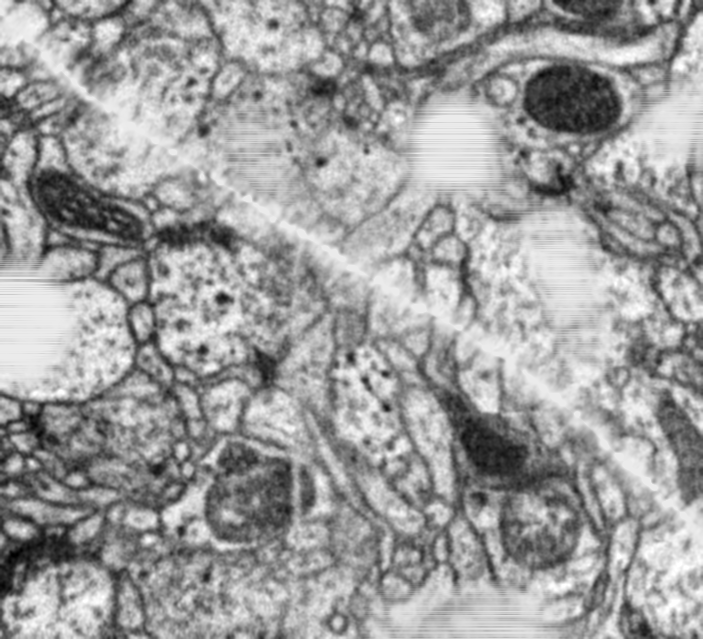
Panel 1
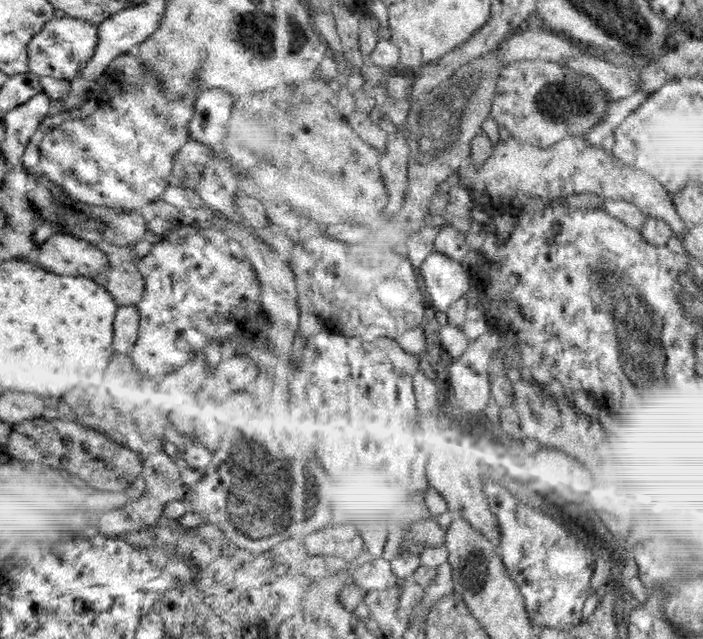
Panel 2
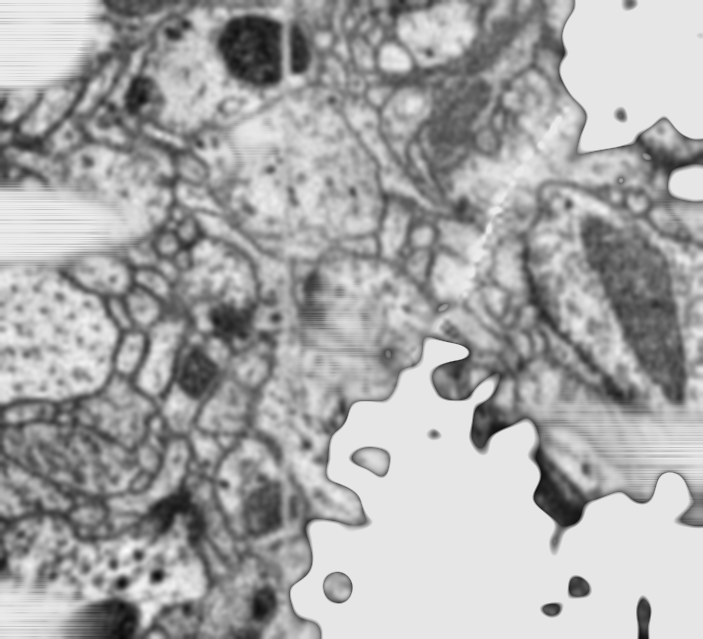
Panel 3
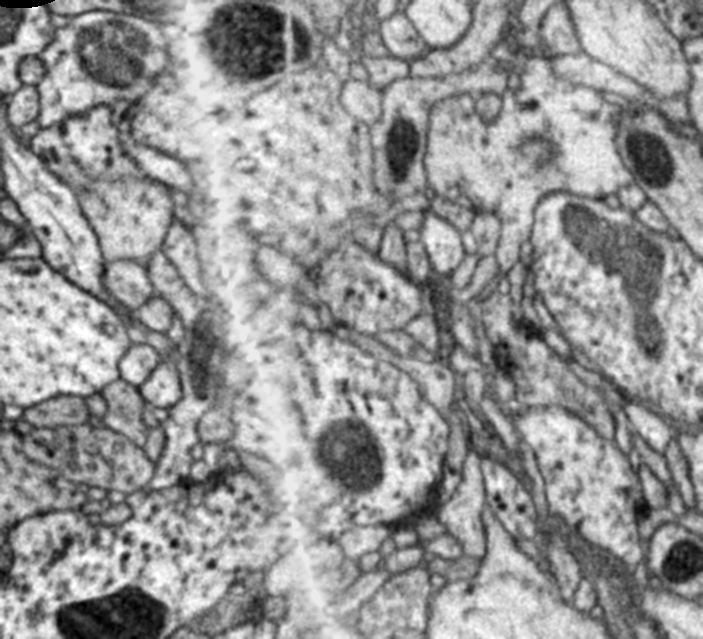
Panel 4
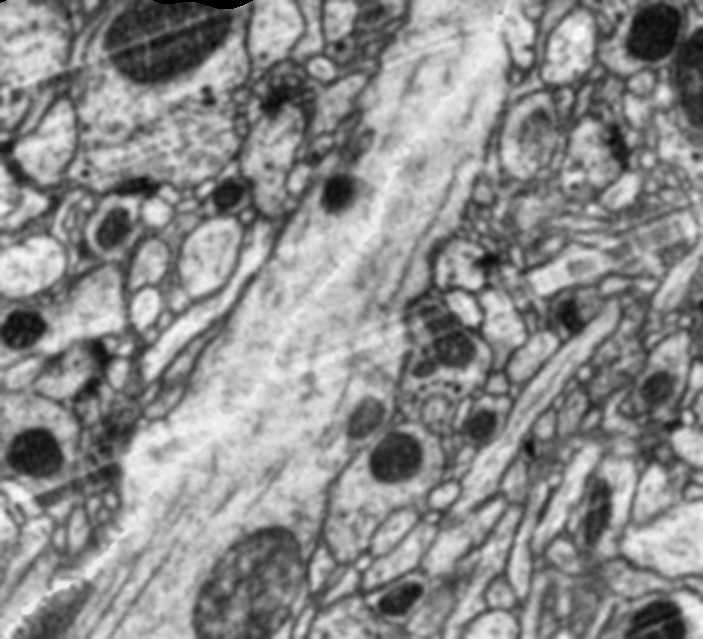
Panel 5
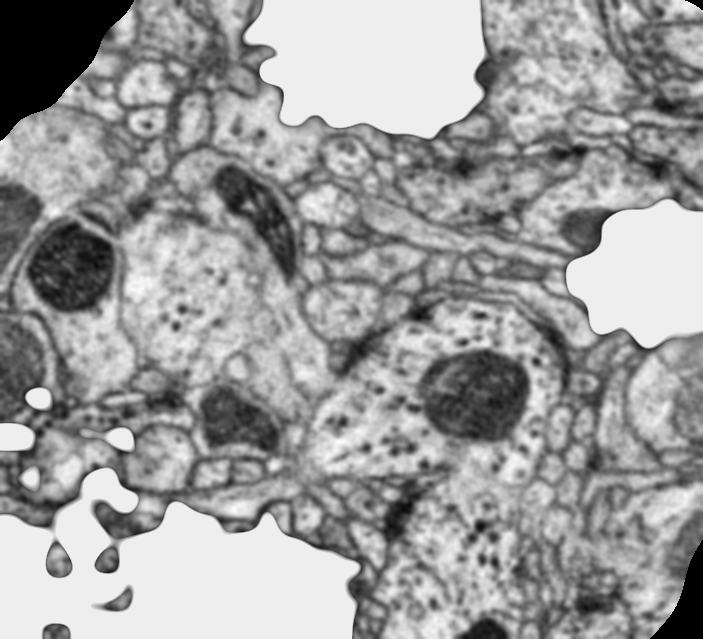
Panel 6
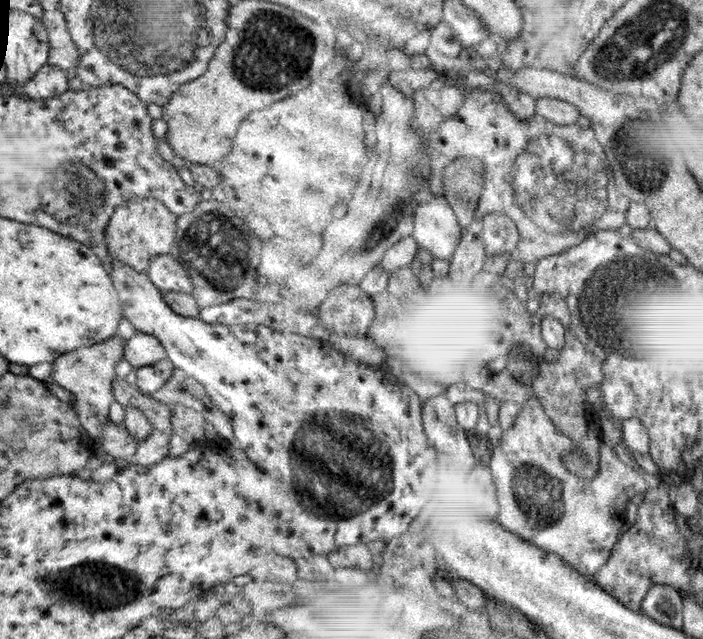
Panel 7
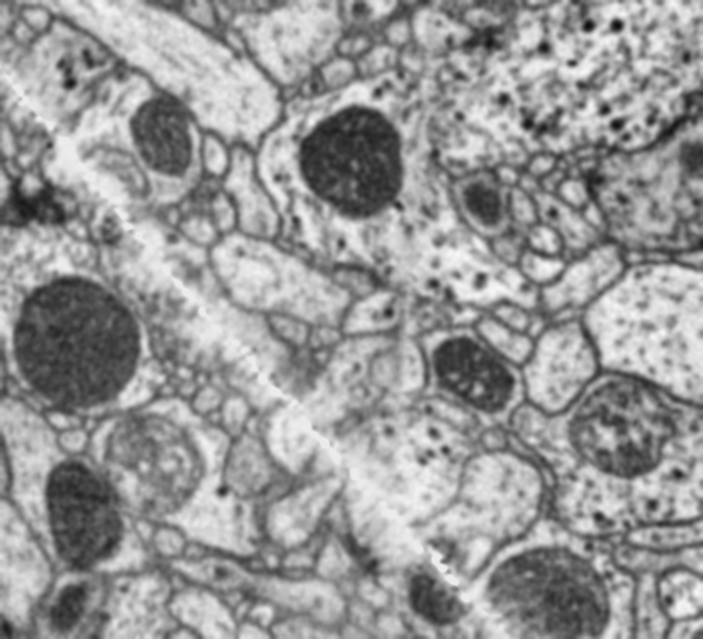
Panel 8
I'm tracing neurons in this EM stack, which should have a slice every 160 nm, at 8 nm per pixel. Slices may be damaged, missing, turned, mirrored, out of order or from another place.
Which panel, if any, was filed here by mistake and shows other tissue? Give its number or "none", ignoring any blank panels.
5

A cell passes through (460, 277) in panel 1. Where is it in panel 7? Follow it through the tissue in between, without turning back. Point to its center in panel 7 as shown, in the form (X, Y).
(437, 228)

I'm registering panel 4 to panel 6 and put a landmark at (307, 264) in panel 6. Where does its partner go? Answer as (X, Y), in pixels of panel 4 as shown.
(373, 244)

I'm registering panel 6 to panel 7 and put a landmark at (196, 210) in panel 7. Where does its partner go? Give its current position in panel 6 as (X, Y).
(184, 410)

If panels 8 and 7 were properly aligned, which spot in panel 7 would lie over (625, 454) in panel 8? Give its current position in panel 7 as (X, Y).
(73, 173)

